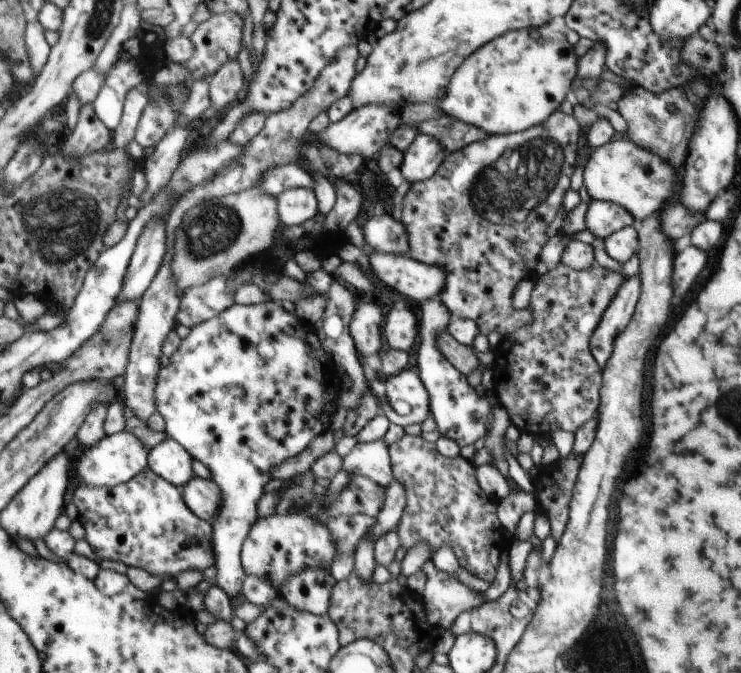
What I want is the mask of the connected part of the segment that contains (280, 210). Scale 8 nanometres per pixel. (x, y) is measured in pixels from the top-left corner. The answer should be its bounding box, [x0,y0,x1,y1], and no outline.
[276,188,318,227]

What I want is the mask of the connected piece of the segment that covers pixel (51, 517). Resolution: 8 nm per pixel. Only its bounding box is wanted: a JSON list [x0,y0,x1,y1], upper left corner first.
[2,452,73,547]

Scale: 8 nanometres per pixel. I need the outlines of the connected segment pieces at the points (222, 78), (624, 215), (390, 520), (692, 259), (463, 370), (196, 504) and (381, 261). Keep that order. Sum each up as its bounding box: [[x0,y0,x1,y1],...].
[[211,62,244,112],[584,201,634,239],[364,479,406,542],[673,244,706,294],[436,330,481,377],[182,478,220,522],[370,251,446,305]]

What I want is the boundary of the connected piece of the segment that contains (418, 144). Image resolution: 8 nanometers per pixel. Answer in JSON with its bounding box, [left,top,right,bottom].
[399,134,445,184]

